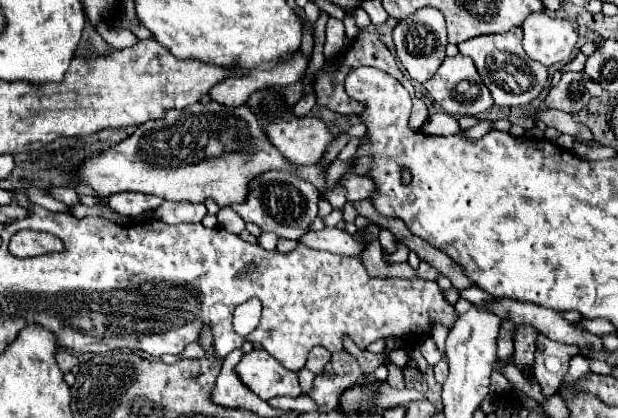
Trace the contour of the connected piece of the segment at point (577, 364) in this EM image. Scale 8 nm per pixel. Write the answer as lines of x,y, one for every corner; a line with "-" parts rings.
584,354
574,356
574,358
570,360
570,370
568,370
568,376
564,378
562,386
566,386
566,384
578,380
582,374
588,374
588,372
590,372
590,360
588,360

